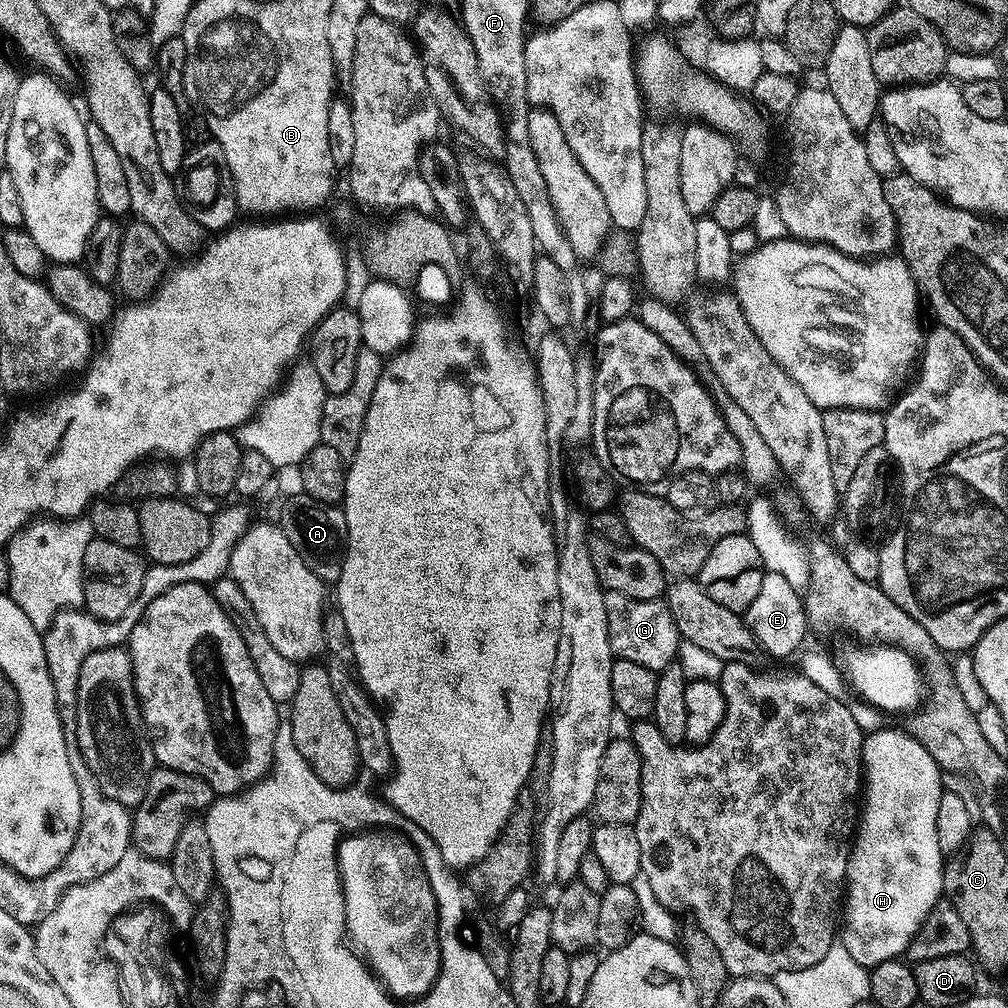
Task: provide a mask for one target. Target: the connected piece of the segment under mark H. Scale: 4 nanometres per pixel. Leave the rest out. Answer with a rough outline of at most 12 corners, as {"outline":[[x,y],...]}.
{"outline":[[868,732],[842,941],[903,957],[941,903],[930,754]]}

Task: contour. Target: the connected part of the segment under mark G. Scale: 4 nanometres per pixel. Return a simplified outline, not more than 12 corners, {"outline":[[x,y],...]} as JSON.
{"outline":[[605,591],[613,657],[657,674],[682,639],[663,599]]}

